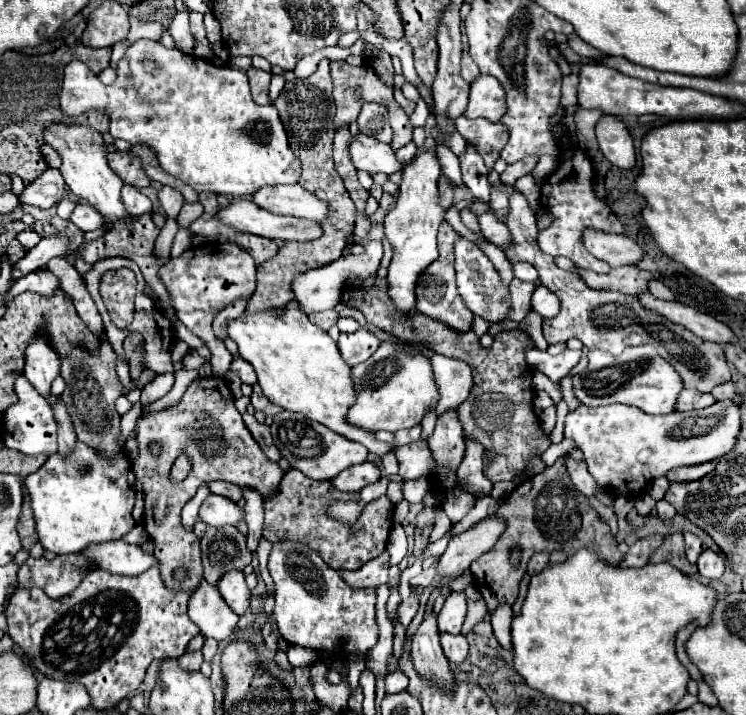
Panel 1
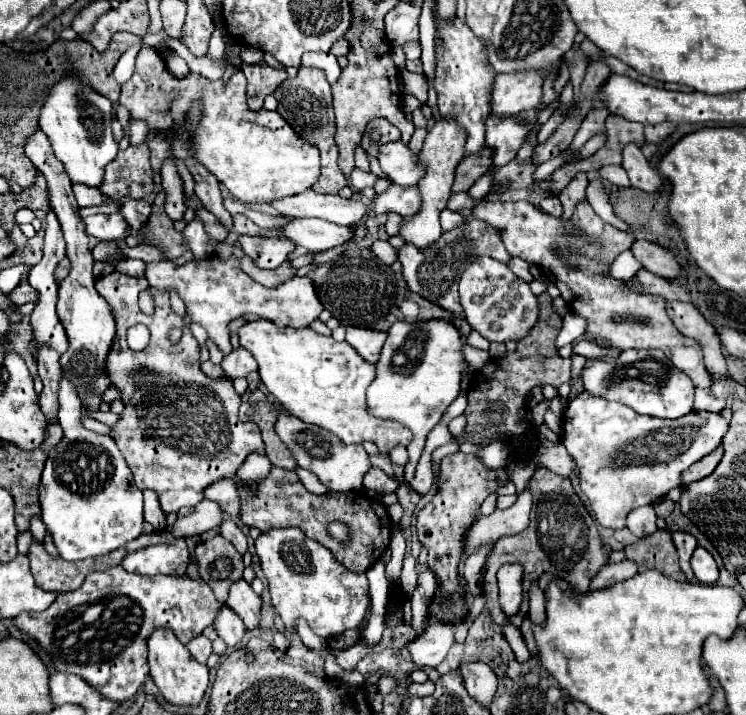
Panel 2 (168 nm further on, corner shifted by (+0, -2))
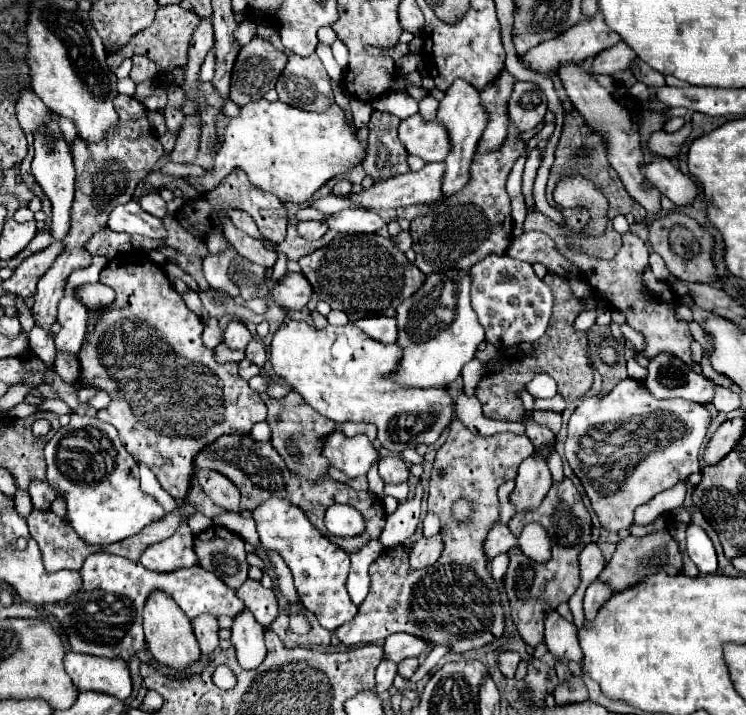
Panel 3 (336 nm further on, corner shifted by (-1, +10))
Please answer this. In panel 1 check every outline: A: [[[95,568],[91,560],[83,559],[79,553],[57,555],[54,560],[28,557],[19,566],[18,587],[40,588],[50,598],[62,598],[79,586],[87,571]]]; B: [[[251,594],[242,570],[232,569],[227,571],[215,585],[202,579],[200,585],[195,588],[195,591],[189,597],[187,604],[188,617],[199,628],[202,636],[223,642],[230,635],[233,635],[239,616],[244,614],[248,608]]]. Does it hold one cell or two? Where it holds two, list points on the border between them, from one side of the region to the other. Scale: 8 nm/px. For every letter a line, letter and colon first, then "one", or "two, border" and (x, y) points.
A: one
B: two, border (215, 584), (218, 593), (225, 603), (238, 616)

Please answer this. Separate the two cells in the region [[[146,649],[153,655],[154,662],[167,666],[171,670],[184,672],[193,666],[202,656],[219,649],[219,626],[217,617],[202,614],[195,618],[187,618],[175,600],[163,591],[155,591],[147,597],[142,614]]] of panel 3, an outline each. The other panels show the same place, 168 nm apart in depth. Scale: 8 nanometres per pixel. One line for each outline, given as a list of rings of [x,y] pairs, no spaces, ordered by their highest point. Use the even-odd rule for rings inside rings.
[[[155,591],[147,597],[142,620],[146,649],[153,655],[154,662],[167,666],[171,670],[184,672],[203,656],[190,624],[190,618],[184,615],[175,600],[165,592]]]
[[[202,614],[190,619],[190,624],[193,628],[193,632],[201,648],[203,656],[213,653],[216,649],[219,649],[219,626],[217,617],[211,614]]]

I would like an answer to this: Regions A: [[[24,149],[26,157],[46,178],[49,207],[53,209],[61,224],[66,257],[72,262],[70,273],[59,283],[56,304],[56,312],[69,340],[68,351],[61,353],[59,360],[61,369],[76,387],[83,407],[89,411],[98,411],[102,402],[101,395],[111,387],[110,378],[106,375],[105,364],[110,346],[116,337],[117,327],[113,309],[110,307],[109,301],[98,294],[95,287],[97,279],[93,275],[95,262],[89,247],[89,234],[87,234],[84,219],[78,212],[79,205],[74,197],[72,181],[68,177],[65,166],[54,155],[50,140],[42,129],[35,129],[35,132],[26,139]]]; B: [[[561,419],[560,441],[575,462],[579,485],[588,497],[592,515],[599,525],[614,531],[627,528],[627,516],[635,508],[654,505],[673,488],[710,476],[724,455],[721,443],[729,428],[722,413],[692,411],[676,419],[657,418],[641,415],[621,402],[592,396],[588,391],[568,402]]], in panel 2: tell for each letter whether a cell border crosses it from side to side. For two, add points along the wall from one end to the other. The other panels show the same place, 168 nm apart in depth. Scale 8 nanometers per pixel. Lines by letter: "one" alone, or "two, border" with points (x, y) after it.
A: one
B: two, border (720, 445), (698, 461), (692, 463), (681, 474), (682, 485)

